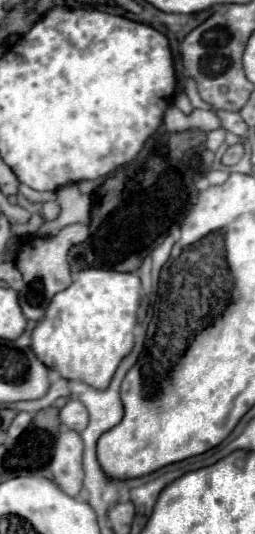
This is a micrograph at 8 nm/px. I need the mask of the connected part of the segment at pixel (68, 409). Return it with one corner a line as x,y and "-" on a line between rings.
68,400
68,404
60,410
60,422
70,430
84,430
88,426
88,410
84,410
84,404
78,400

